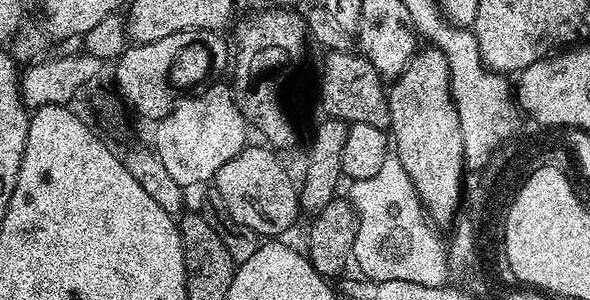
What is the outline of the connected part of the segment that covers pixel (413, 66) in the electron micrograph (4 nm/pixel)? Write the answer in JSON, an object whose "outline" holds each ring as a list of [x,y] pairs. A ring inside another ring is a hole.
{"outline":[[[433,47],[419,48],[388,89],[390,102],[390,128],[392,149],[400,159],[404,171],[412,179],[427,216],[435,226],[446,225],[458,213],[462,201],[462,173],[466,169],[466,156],[462,142],[461,120],[450,91],[450,73],[446,56]]]}

